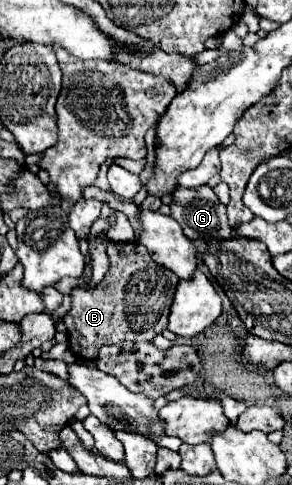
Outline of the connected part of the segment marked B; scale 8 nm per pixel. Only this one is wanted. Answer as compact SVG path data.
M107 243L107 255L109 255L109 271L105 273L103 281L99 283L97 289L85 291L85 289L73 289L71 295L71 309L65 315L63 323L67 325L69 331L69 347L79 359L95 359L99 349L103 345L119 343L119 341L153 341L155 335L163 333L167 329L167 317L169 317L169 305L173 301L173 291L179 281L175 273L169 269L157 265L147 249L139 243Z

